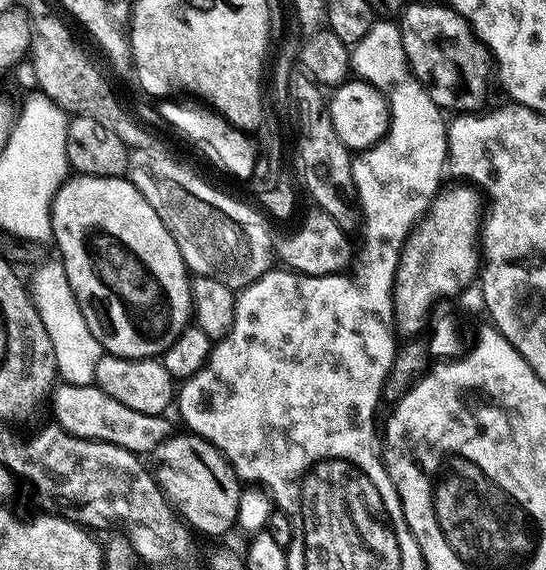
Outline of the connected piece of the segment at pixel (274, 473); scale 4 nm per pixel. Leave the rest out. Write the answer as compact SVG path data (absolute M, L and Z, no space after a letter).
M378 18L375 19L372 30L368 30L368 34L364 34L364 38L360 38L360 42L356 42L350 49L350 66L353 75L359 80L366 80L373 88L381 88L388 90L388 99L390 101L390 128L386 131L385 136L378 141L377 144L370 148L359 151L352 159L352 178L354 185L358 191L358 206L360 209L360 229L362 228L362 249L357 249L356 255L352 260L352 269L354 273L351 276L347 274L326 275L326 276L308 276L300 272L292 272L289 270L271 270L265 272L264 275L256 282L252 282L247 288L241 289L237 293L234 302L234 317L232 324L228 330L228 334L223 340L217 341L210 349L210 357L202 363L202 368L196 370L190 376L185 377L181 381L180 387L176 392L176 409L182 415L182 420L187 424L189 431L195 436L204 438L218 451L219 454L227 460L234 468L234 473L238 475L239 481L245 482L250 486L261 486L268 493L271 501L276 505L277 511L282 512L290 519L290 523L295 526L301 526L304 522L304 496L298 496L300 490L296 484L290 484L298 478L298 474L312 462L318 460L322 456L344 456L346 460L360 464L360 462L372 462L372 466L380 468L380 474L374 478L374 482L383 482L382 498L384 498L385 510L389 520L393 523L394 529L400 529L404 526L404 510L402 503L398 497L398 491L394 489L388 480L388 470L383 466L382 454L380 451L380 432L374 429L374 415L378 412L378 404L382 400L382 387L384 386L384 378L388 374L388 370L392 366L392 358L394 357L394 349L396 347L396 325L394 322L394 279L398 270L398 264L402 258L402 248L406 245L411 233L418 227L418 221L425 216L430 208L430 204L438 195L442 184L442 172L447 171L448 161L446 159L446 130L448 127L447 117L444 115L443 109L436 106L436 102L432 102L432 98L428 94L428 90L422 85L410 71L410 63L404 54L404 46L402 45L402 29L393 19Z

